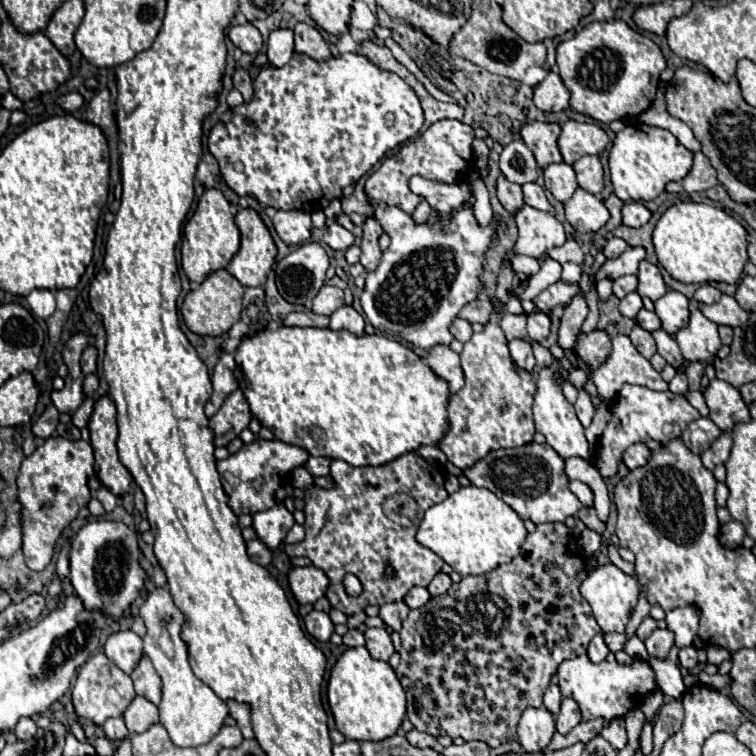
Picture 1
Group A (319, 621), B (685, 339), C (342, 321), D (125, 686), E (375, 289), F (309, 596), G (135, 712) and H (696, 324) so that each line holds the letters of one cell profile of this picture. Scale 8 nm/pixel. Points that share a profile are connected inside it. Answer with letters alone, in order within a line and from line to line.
A
B H
C
D
E
F
G

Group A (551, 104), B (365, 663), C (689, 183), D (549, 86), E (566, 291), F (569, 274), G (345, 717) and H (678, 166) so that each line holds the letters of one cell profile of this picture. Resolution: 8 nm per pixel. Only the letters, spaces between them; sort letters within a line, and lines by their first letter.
A D
B G
C
E
F
H

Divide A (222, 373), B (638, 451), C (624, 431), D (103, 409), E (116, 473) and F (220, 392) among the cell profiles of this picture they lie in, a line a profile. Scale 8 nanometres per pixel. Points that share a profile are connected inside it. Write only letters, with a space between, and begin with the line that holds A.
A F
B
C
D E

